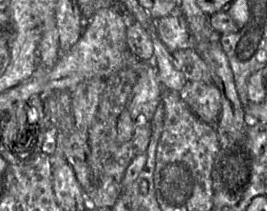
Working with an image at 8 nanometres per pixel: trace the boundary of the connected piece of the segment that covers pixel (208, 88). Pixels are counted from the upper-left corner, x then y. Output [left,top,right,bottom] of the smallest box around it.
[179,82,221,127]

